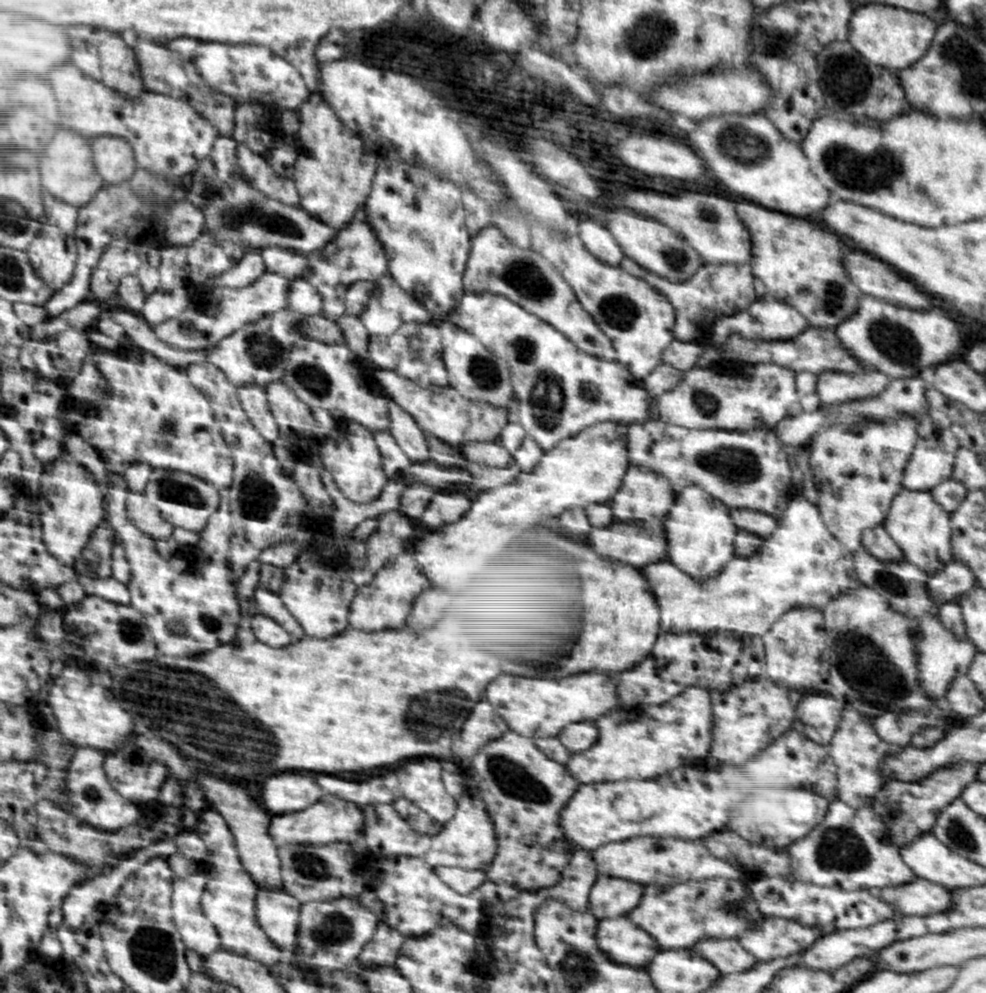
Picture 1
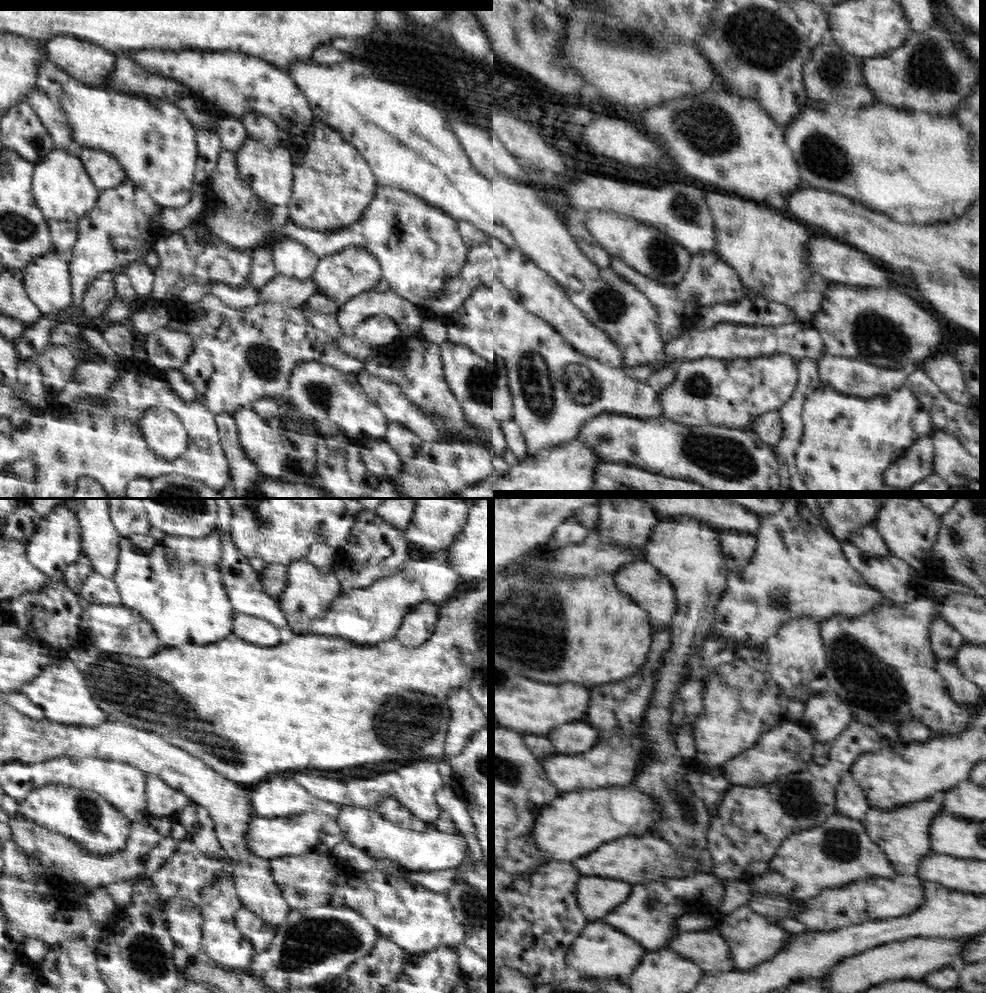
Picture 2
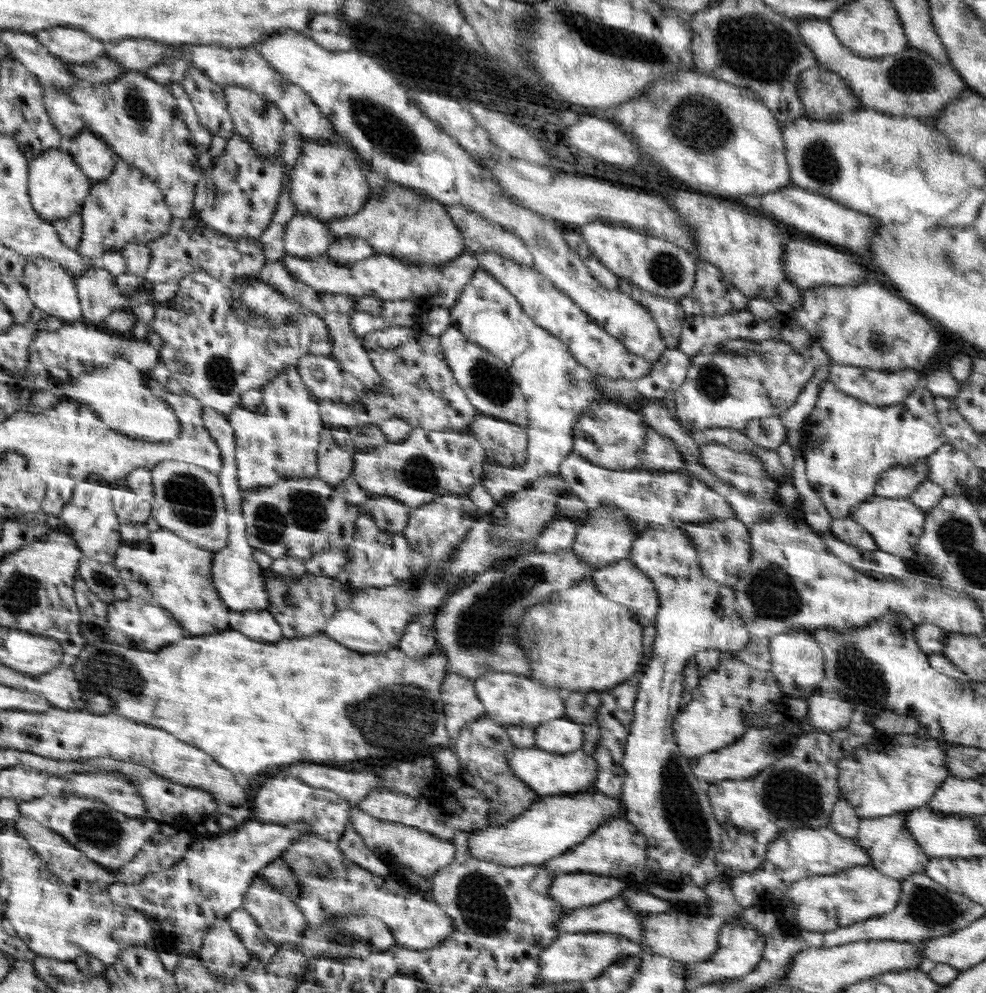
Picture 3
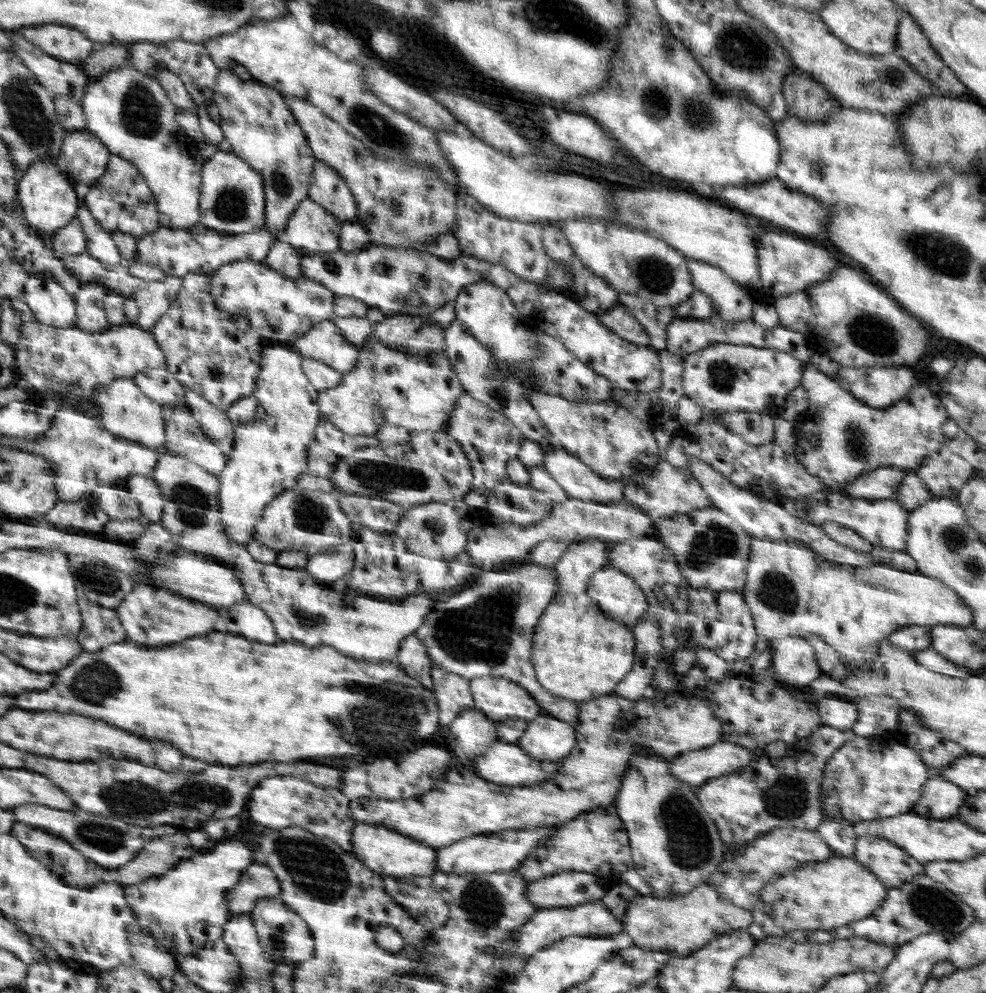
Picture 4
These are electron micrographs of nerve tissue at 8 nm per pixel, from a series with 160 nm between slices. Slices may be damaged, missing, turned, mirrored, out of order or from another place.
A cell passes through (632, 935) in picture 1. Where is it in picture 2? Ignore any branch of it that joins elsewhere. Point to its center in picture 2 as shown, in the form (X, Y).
(600, 951)

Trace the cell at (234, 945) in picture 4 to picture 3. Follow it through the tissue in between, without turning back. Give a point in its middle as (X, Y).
(261, 949)

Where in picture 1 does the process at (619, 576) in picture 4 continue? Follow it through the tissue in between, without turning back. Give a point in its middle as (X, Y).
(803, 566)

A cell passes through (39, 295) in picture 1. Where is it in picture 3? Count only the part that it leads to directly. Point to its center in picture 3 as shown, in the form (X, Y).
(13, 294)

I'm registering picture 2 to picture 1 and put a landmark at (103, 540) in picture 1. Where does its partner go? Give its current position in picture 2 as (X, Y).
(96, 543)

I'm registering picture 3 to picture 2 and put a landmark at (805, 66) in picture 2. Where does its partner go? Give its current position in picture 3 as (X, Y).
(812, 73)

